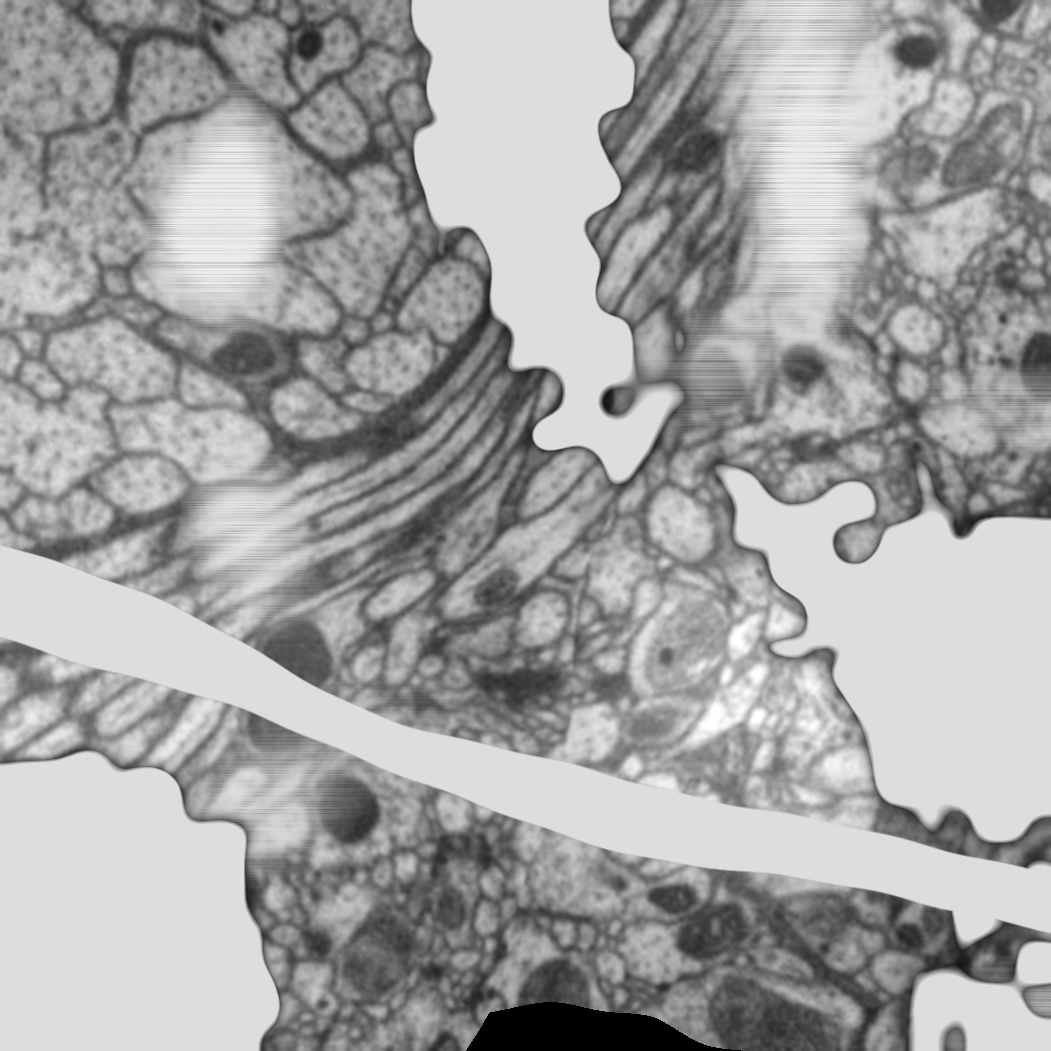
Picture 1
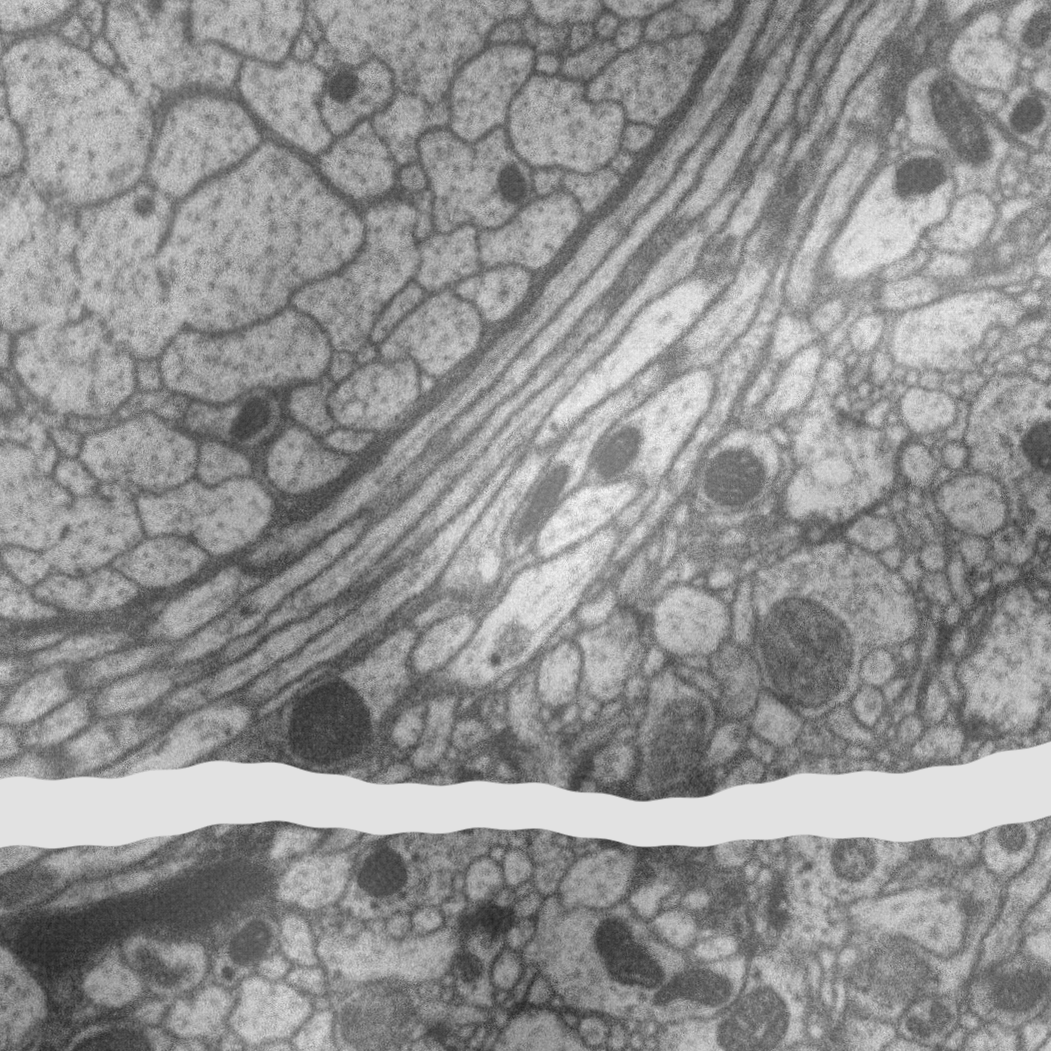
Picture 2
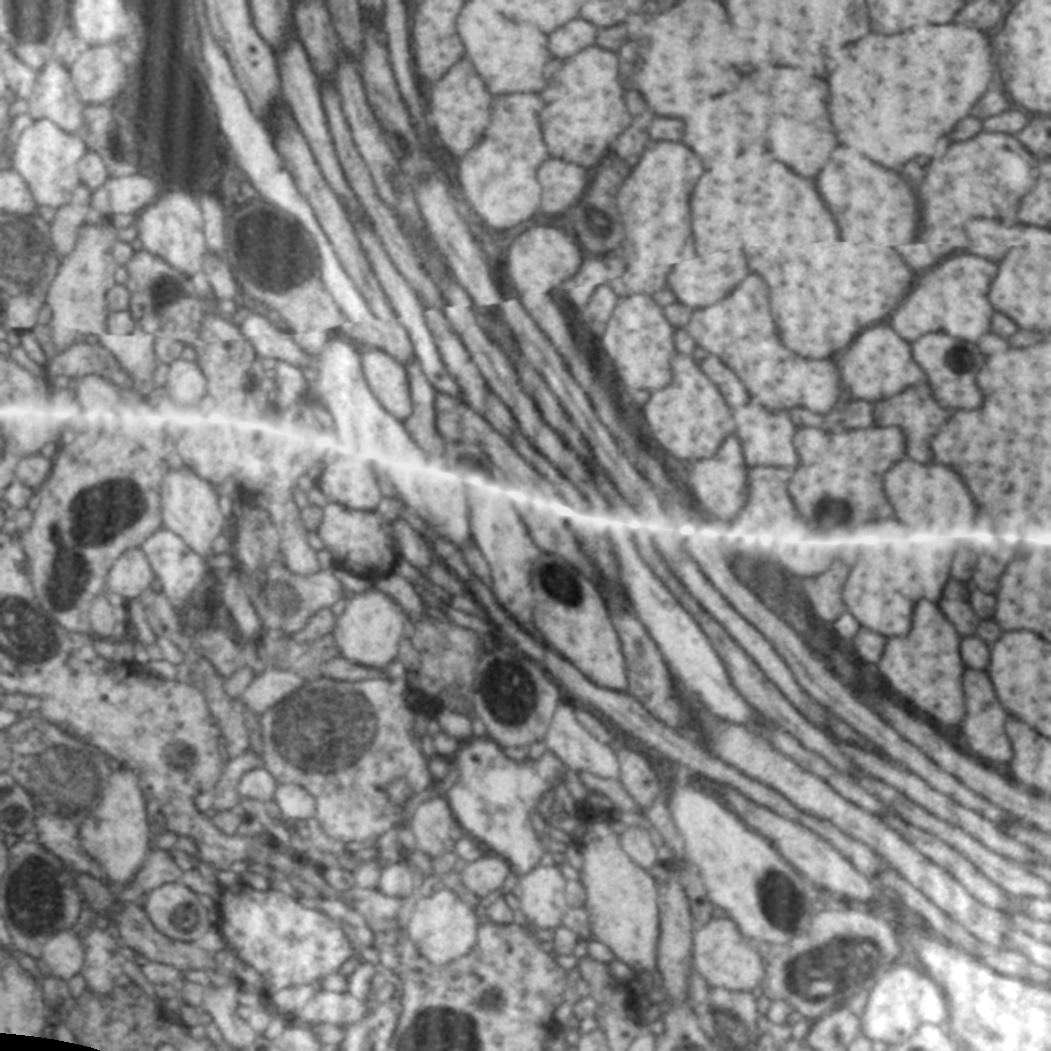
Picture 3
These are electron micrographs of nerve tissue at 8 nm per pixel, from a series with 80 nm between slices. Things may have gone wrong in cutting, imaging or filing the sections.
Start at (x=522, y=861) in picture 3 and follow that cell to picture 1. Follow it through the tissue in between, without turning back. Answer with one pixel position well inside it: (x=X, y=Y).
(x=827, y=384)

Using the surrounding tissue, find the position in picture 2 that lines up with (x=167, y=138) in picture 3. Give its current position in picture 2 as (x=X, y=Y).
(x=237, y=898)

